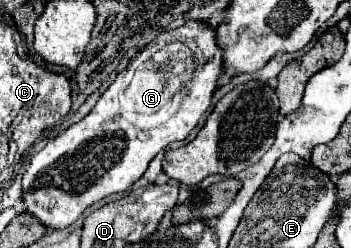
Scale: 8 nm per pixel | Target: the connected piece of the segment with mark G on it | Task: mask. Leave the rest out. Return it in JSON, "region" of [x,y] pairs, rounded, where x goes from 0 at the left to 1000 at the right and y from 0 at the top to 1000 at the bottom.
{"region":[[[536,81],[524,105],[462,129],[433,161],[370,250],[370,266],[330,306],[319,347],[291,379],[268,444],[239,484],[188,516],[91,629],[85,669],[63,710],[68,855],[103,879],[125,919],[182,927],[205,911],[262,823],[365,766],[416,694],[422,653],[450,613],[473,605],[490,573],[524,565],[598,427],[598,395],[632,298],[632,202],[615,185],[610,129],[615,121],[581,89]]]}

